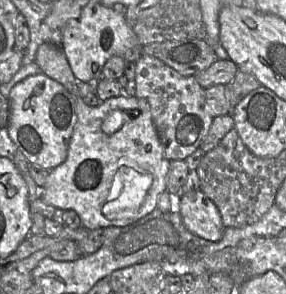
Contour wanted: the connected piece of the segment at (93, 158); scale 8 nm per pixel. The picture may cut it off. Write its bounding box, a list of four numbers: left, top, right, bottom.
[35,42,171,231]

